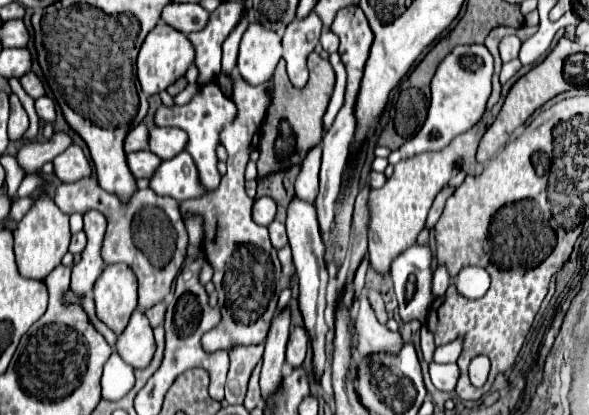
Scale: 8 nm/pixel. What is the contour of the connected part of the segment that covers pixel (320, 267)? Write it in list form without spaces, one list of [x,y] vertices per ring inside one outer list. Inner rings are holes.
[[[292,198],[286,210],[286,234],[288,242],[292,246],[296,276],[300,284],[300,310],[304,314],[306,330],[314,346],[314,372],[320,378],[324,370],[324,336],[328,332],[328,326],[324,322],[324,308],[326,308],[326,284],[328,284],[328,270],[324,264],[324,238],[318,230],[318,220],[314,214],[314,206],[310,202],[304,202],[300,198]]]

